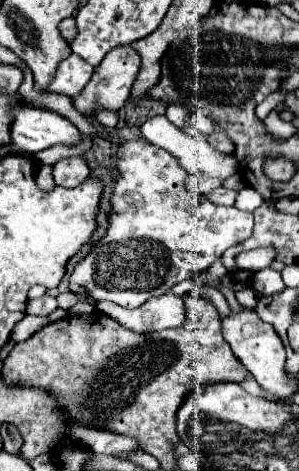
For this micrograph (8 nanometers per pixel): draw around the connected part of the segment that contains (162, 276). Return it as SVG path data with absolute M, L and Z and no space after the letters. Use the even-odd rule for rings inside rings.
M129 140L125 142L119 152L117 152L117 170L119 170L119 178L117 178L117 184L115 184L115 190L113 190L113 198L111 198L111 206L113 206L113 212L109 216L109 228L107 228L107 234L105 238L101 238L101 242L91 250L91 254L87 258L83 258L77 266L75 266L75 272L71 274L69 278L69 290L75 292L75 294L89 294L93 300L109 300L109 302L115 302L119 306L125 306L125 308L137 308L139 304L143 304L147 298L153 298L153 296L163 296L171 290L173 284L185 280L185 278L195 278L197 274L205 272L227 248L247 240L247 236L251 236L253 232L253 214L251 212L243 212L235 206L217 206L213 202L209 202L205 196L195 196L191 192L187 192L187 184L185 184L185 178L187 174L183 172L183 168L179 168L179 160L175 160L175 156L171 156L169 152L163 152L161 148L155 148L153 144L149 142L141 142L141 140Z

